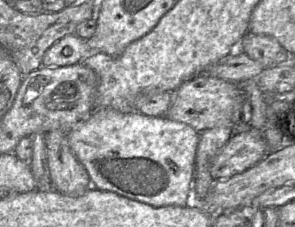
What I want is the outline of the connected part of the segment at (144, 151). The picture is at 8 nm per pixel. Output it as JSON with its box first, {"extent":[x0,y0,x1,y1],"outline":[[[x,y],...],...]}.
{"extent":[67,107,200,207],"outline":[[[109,107],[96,108],[67,133],[68,144],[85,167],[93,187],[115,192],[154,207],[190,205],[199,136],[200,133],[190,125],[165,116],[147,116],[140,112],[123,113]]]}

